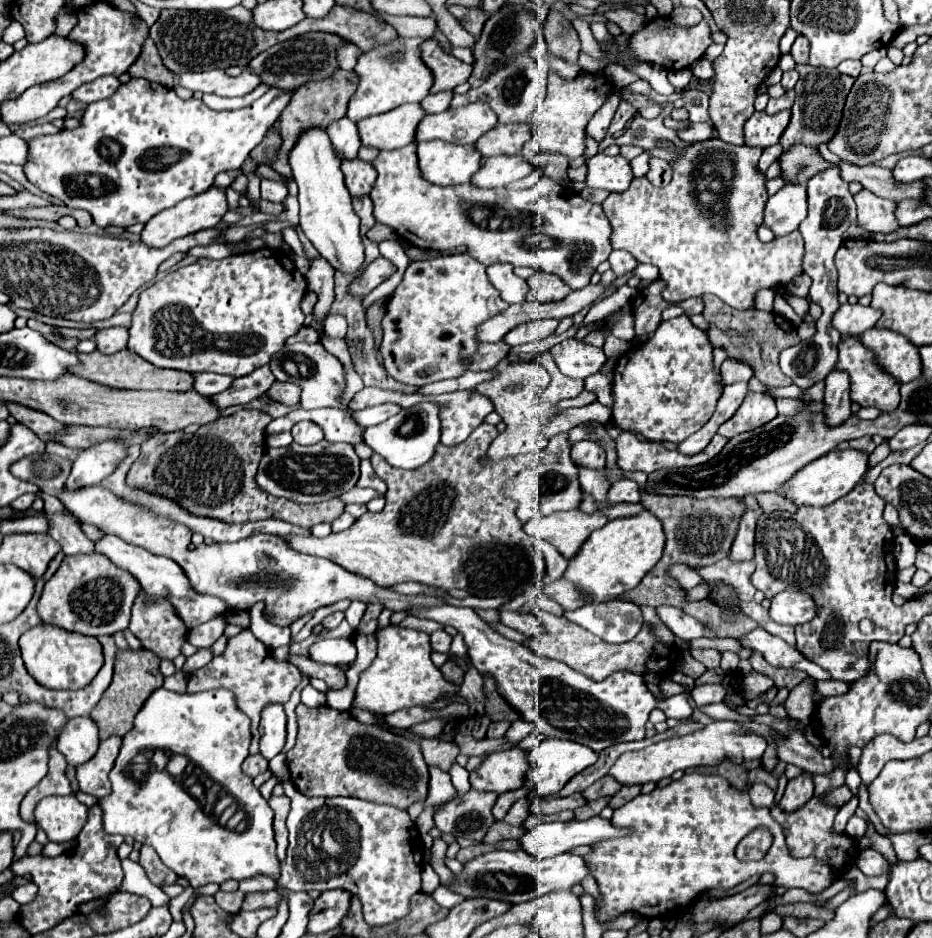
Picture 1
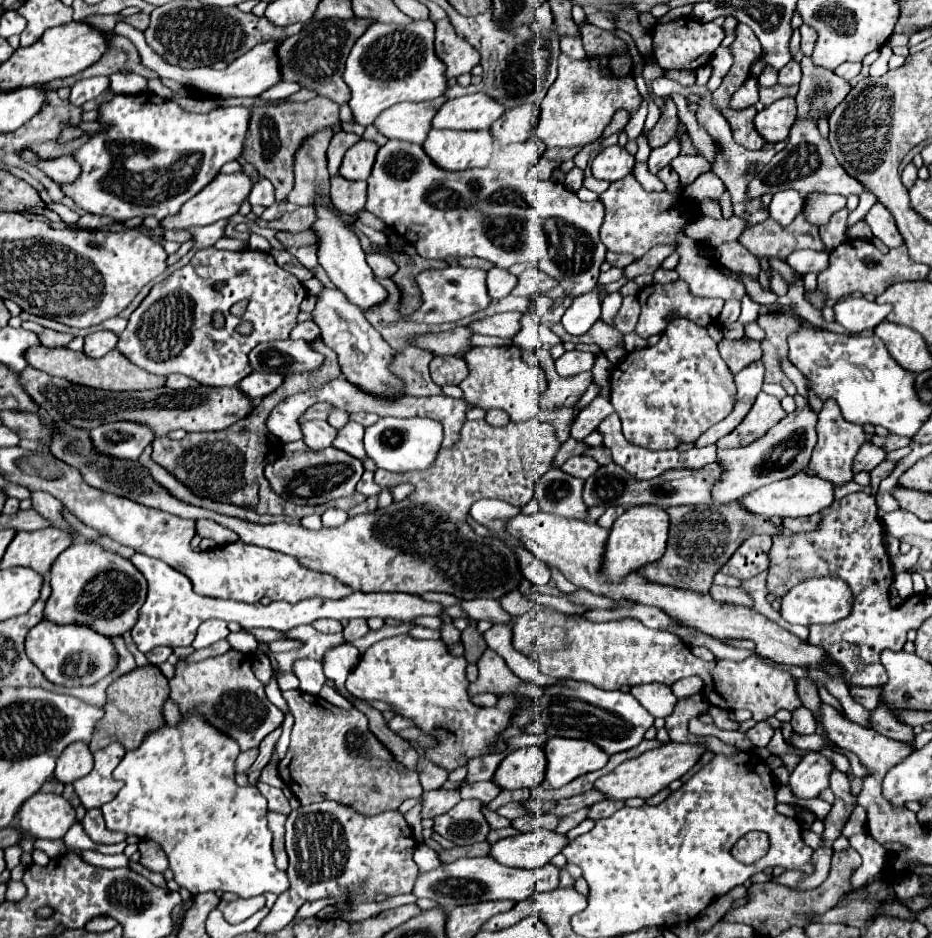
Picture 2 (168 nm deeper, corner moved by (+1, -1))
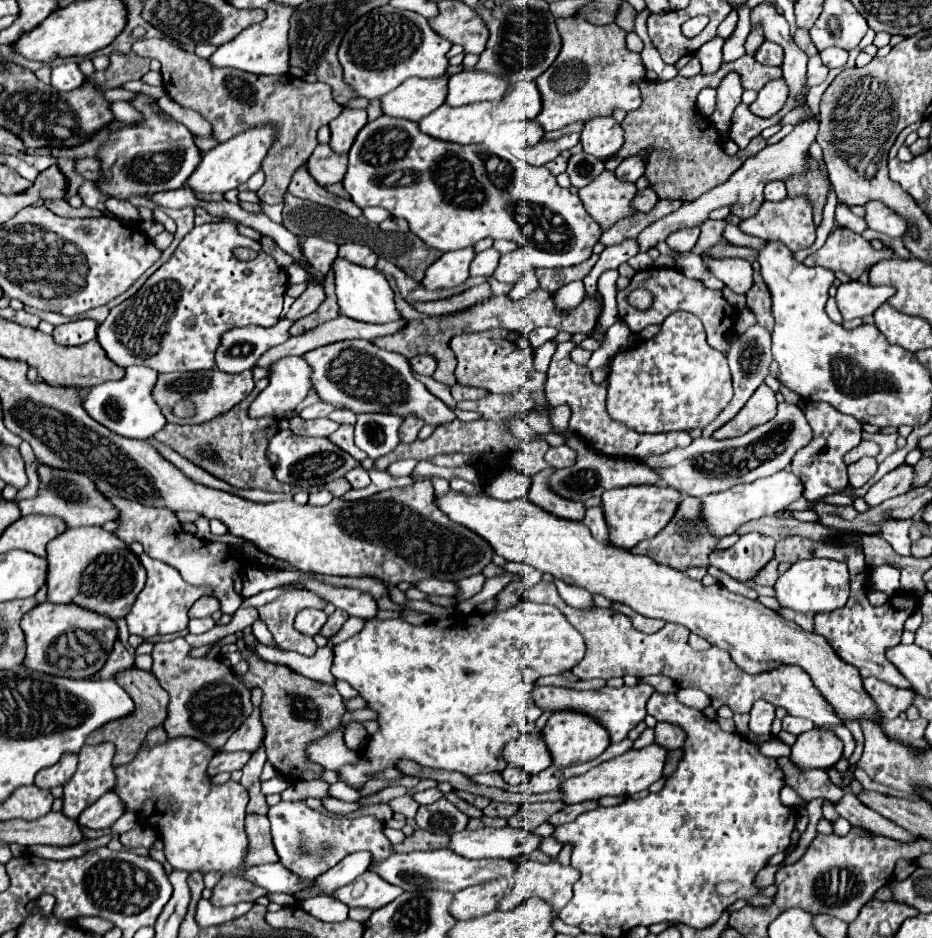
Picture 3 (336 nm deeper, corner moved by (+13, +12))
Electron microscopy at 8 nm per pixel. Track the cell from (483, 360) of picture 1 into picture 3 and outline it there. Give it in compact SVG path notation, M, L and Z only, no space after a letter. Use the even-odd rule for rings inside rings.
M419 354L419 356L411 358L409 362L411 362L413 372L425 374L425 376L431 376L431 372L437 370L437 360L435 360L435 356L431 356L431 354Z

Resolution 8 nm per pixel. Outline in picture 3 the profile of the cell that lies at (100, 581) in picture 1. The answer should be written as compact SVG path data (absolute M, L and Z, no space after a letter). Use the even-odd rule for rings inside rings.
M97 526L67 528L47 544L47 600L77 604L111 620L123 618L145 584L145 568L129 546Z

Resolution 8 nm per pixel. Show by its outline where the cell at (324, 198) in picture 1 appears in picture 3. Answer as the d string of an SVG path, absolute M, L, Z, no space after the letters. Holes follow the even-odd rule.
M339 256L331 262L331 270L335 274L335 292L337 292L339 308L343 316L349 316L361 322L373 322L373 324L385 324L401 318L399 312L395 310L395 294L387 278L379 270L357 266Z

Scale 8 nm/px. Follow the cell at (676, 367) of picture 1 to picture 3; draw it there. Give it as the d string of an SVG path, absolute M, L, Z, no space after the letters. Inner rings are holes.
M673 312L659 334L613 356L607 376L607 412L635 432L705 428L731 400L733 386L723 352L707 344L703 324L689 312Z

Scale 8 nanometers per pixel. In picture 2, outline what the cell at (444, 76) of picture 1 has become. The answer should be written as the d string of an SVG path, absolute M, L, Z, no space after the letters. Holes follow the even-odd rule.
M449 17L437 21L435 25L435 51L437 57L447 65L447 77L469 73L481 61L477 49L471 47L465 37L459 37L459 33L455 33Z

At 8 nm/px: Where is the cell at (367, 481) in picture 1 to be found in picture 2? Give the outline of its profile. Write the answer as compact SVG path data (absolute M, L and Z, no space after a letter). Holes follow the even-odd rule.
M365 471L363 473L361 481L357 483L357 491L363 493L363 495L367 495L367 497L375 497L375 495L381 493L381 487L373 481L373 473L371 471Z

